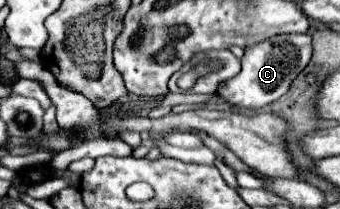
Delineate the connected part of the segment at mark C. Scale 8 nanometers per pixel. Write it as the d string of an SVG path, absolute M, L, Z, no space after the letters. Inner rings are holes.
M309 33L275 35L267 41L261 41L259 45L251 45L251 49L245 49L241 73L235 75L233 79L227 79L223 85L219 85L217 95L233 107L261 109L277 101L281 95L289 91L291 81L307 67L309 59L311 59L311 35Z

